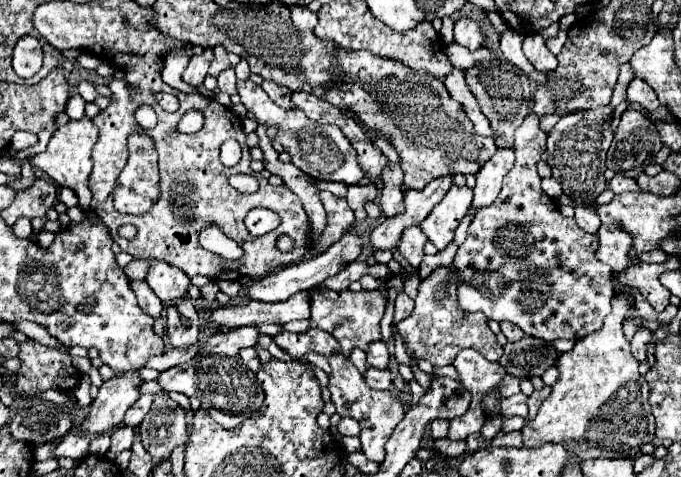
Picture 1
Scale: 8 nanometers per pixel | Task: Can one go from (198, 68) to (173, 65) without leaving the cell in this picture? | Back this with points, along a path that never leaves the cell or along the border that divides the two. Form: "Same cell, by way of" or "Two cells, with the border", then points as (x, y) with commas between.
Two cells, with the border (190, 58), (188, 67), (184, 70), (184, 74), (182, 74), (182, 80), (184, 80), (186, 84), (192, 85), (193, 87), (197, 88)

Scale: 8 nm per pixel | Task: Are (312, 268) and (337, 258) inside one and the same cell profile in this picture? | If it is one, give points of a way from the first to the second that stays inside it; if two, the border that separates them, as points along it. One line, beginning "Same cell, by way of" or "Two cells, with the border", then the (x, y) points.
Same cell, by way of (325, 262)

